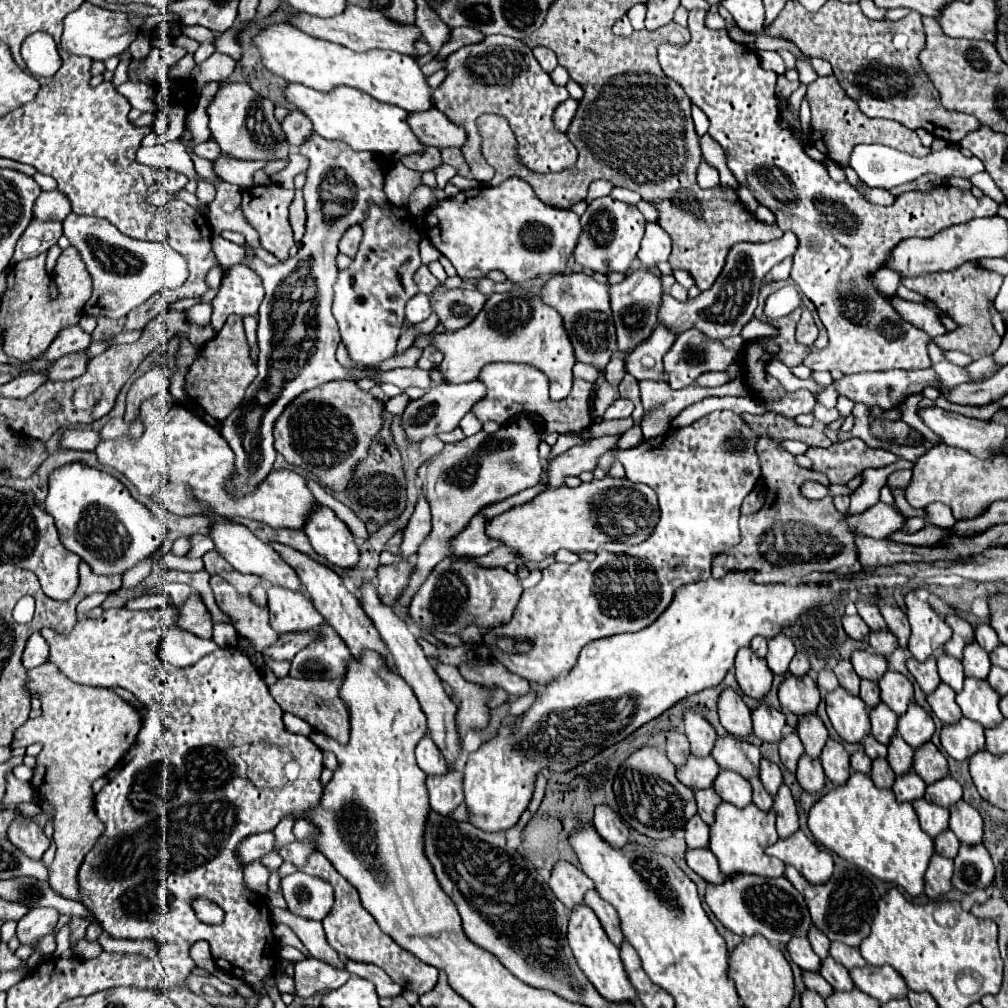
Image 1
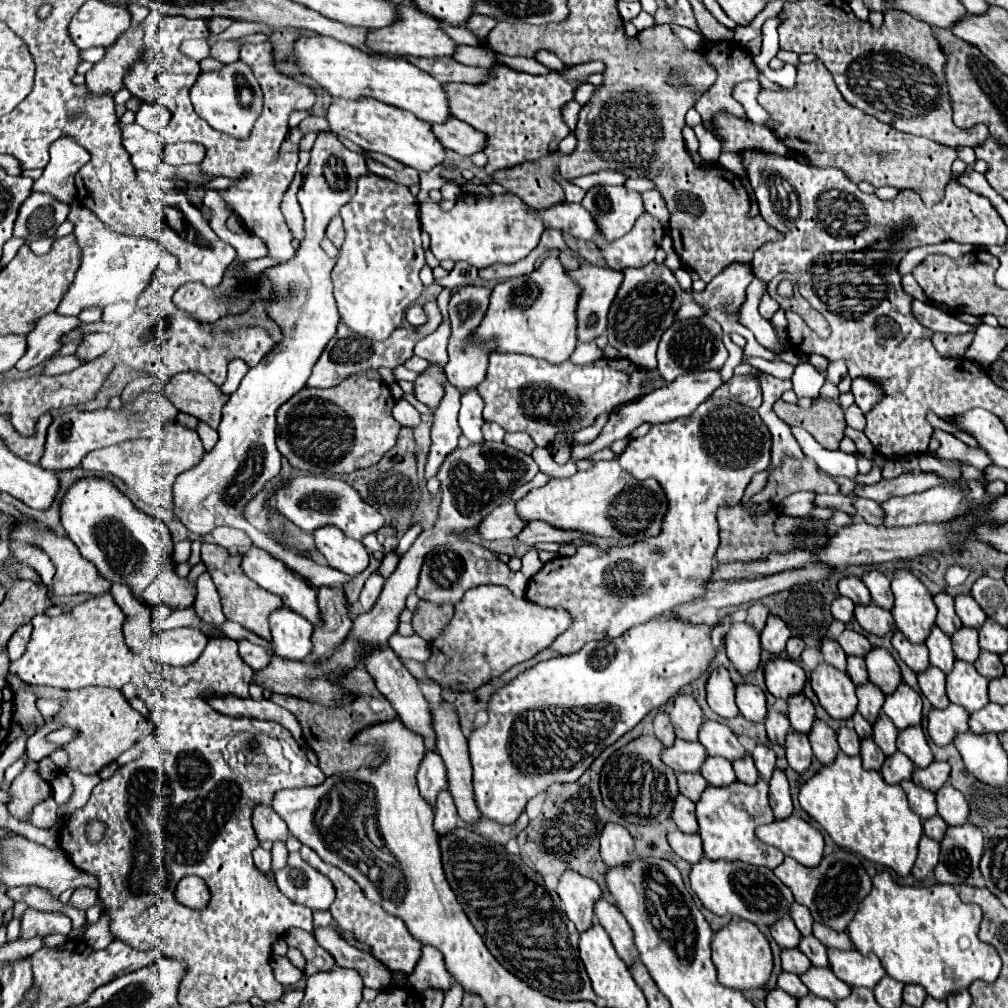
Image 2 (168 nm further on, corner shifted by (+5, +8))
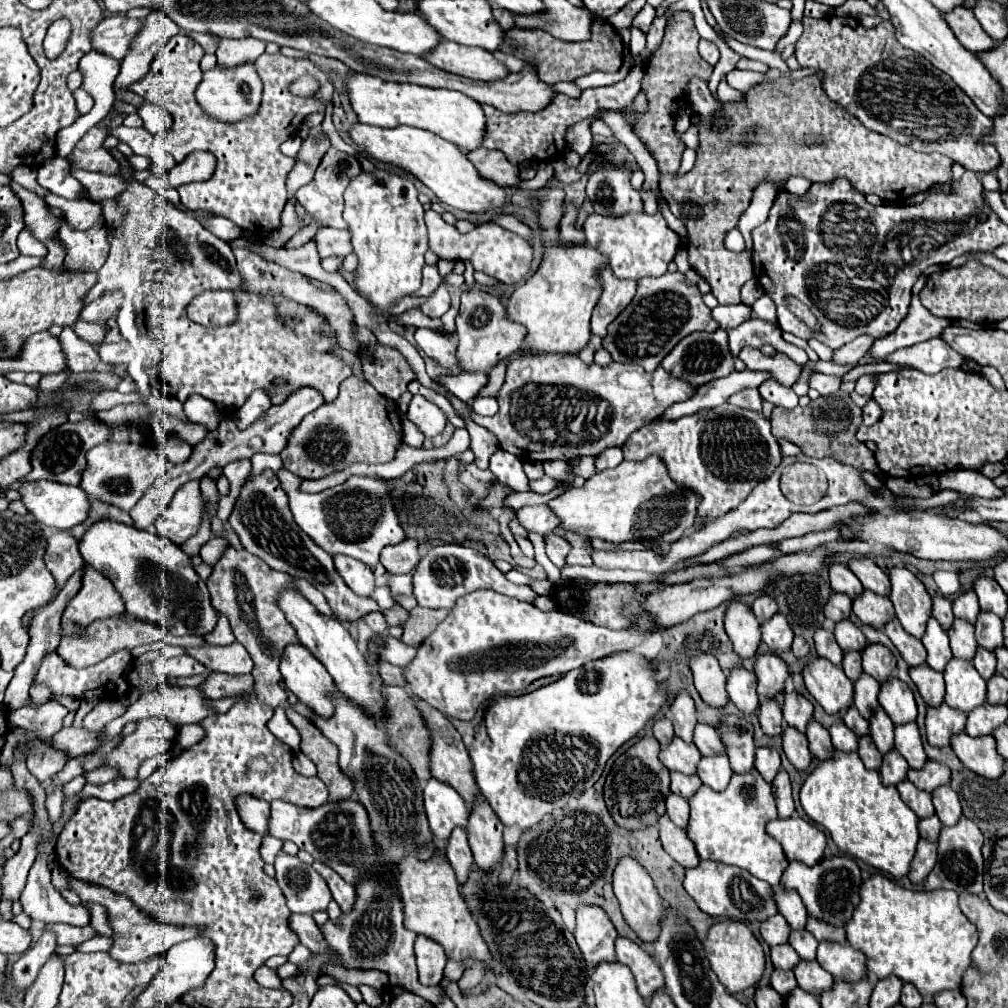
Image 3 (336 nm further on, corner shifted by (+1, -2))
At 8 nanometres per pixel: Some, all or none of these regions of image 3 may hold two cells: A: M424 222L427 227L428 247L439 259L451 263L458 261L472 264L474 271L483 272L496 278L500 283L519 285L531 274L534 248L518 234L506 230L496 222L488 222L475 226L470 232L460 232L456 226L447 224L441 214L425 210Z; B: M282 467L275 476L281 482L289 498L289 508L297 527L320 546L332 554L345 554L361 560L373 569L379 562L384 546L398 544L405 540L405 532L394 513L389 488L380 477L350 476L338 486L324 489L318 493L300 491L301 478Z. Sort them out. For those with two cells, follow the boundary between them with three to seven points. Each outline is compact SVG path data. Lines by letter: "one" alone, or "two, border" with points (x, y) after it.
A: one
B: one

